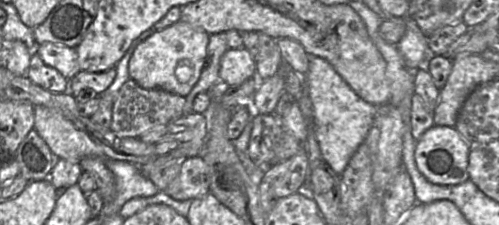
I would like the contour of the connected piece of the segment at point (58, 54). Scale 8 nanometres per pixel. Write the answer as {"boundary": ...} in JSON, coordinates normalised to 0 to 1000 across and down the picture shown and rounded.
{"boundary":[[[86,191],[74,200],[66,222],[82,267],[140,356],[160,311],[152,213],[116,200],[108,191]]]}

